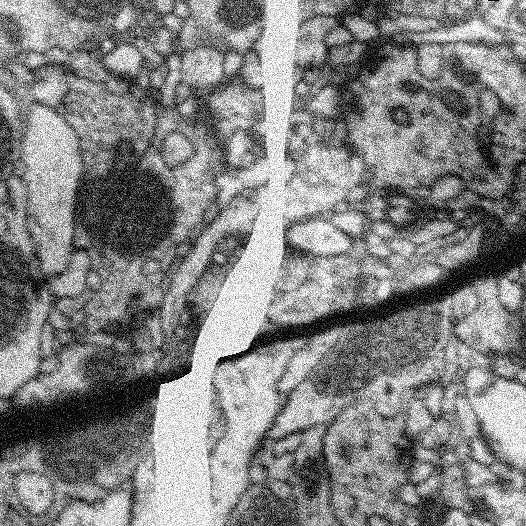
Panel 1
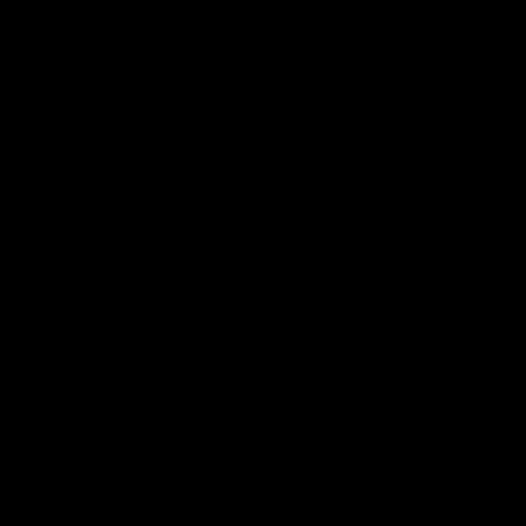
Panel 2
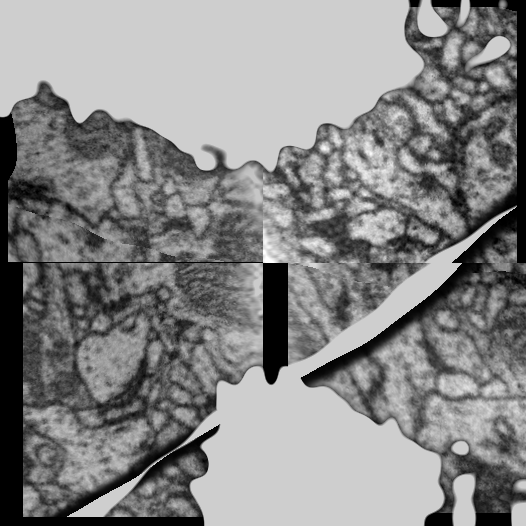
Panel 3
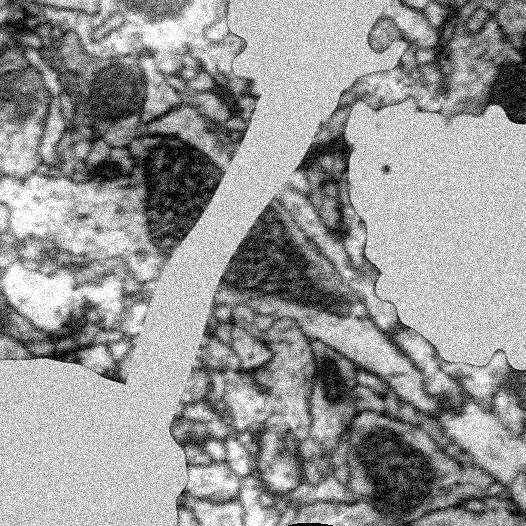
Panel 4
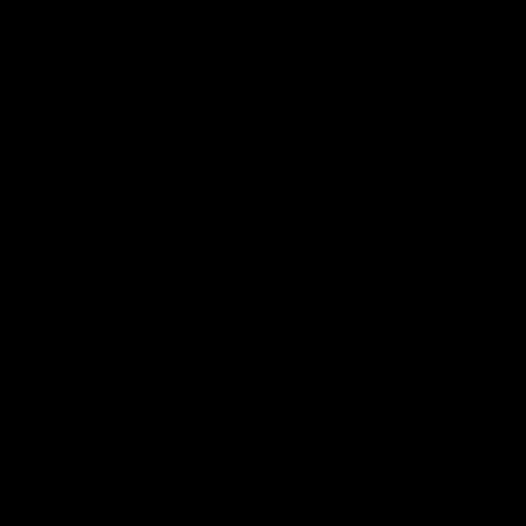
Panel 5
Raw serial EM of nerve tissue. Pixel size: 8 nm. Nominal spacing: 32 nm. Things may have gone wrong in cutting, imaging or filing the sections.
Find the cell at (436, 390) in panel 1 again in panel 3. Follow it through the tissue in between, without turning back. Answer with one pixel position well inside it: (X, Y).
(183, 350)

